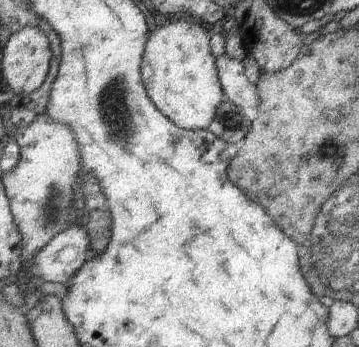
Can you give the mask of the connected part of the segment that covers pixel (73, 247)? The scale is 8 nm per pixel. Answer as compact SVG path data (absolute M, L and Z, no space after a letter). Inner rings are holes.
M72 226L55 236L29 264L29 274L47 282L71 284L92 257L91 236L82 226Z

